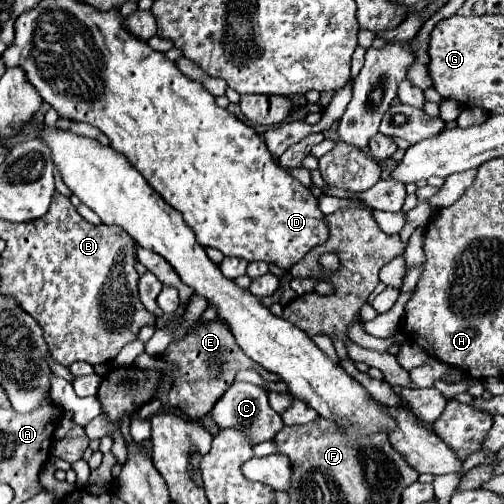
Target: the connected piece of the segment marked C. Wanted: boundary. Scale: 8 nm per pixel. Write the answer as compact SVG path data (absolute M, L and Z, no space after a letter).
M235 382L223 396L221 400L215 404L215 408L211 410L213 422L225 430L225 428L235 428L243 434L247 434L247 438L251 442L265 442L271 440L281 428L283 428L283 420L281 416L269 406L267 402L267 392L255 384L247 384L247 382Z

